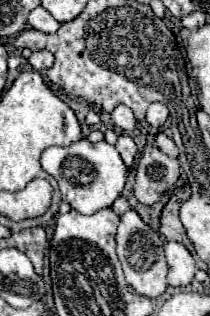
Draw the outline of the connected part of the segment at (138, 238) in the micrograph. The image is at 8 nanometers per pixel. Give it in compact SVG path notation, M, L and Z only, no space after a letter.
M126 211L122 217L120 217L120 225L118 225L118 233L116 233L116 251L118 251L118 259L122 263L122 269L124 269L124 275L126 275L126 281L134 287L134 291L138 295L144 295L144 297L150 297L150 299L156 299L160 297L168 283L166 283L166 273L168 273L168 267L166 267L166 259L164 259L164 245L162 245L162 239L156 231L152 231L136 211Z

